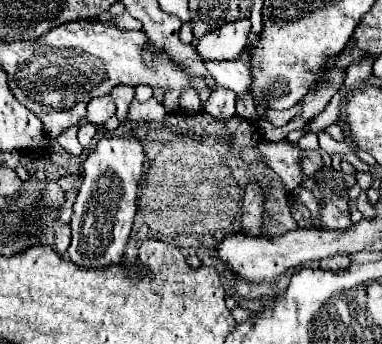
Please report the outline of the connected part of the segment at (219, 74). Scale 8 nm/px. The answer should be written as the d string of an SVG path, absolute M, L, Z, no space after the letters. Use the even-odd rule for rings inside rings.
M204 60L206 70L210 76L216 80L220 88L228 88L236 94L250 94L250 84L252 84L252 74L248 62L242 60L224 60L224 62L212 62Z

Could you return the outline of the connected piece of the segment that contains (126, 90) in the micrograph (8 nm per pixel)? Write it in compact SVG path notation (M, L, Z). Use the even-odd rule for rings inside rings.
M126 84L114 86L112 92L110 92L110 96L112 96L114 102L116 102L116 118L118 118L118 120L126 120L126 116L128 116L128 106L130 106L130 102L132 102L132 98L134 98L134 86L126 86Z

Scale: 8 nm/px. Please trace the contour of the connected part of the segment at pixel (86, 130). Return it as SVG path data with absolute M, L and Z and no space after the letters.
M82 124L82 126L80 126L80 132L78 132L80 144L82 144L82 146L88 146L90 140L94 138L94 134L96 134L96 126L94 126L94 124Z

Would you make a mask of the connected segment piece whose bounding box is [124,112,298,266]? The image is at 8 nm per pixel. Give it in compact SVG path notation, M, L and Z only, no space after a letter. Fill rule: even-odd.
M176 112L168 114L160 122L132 122L132 130L144 146L146 162L138 184L138 214L124 252L124 262L128 266L134 264L139 246L146 238L156 238L180 248L214 250L224 236L240 232L242 196L246 184L256 180L254 171L260 173L259 184L267 196L263 216L267 226L263 226L263 235L274 238L298 228L290 214L288 192L282 188L280 177L273 172L270 174L268 167L265 172L263 162L246 164L240 158L242 148L254 147L261 140L261 136L256 138L258 128L252 122L240 116L218 122L206 112ZM266 182L270 186L266 186Z

